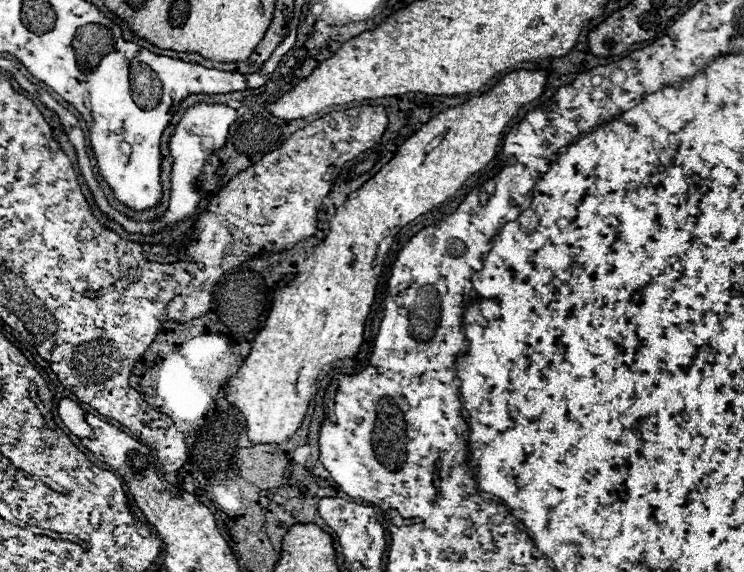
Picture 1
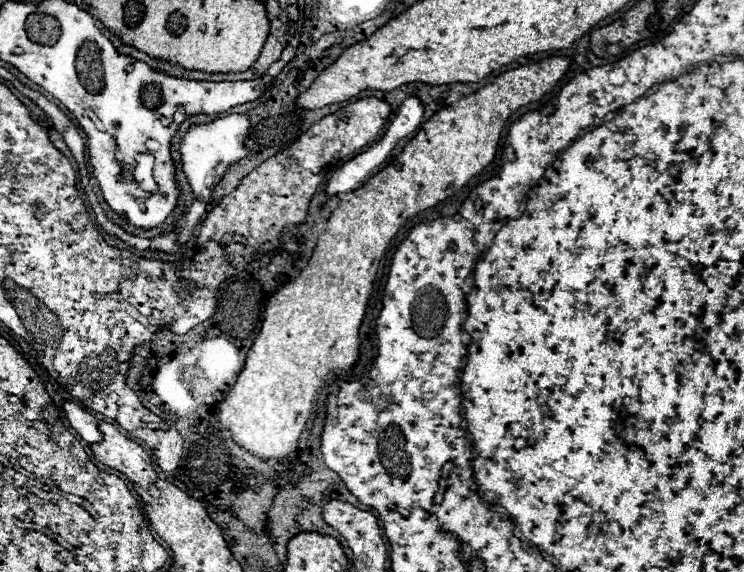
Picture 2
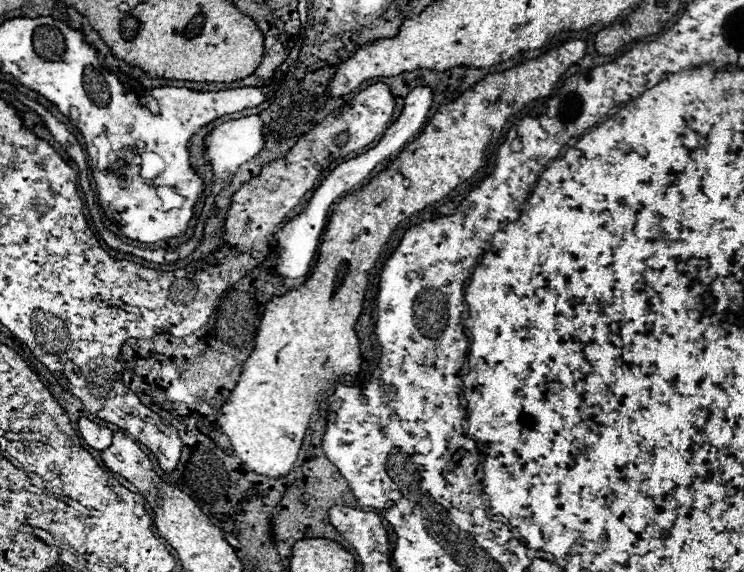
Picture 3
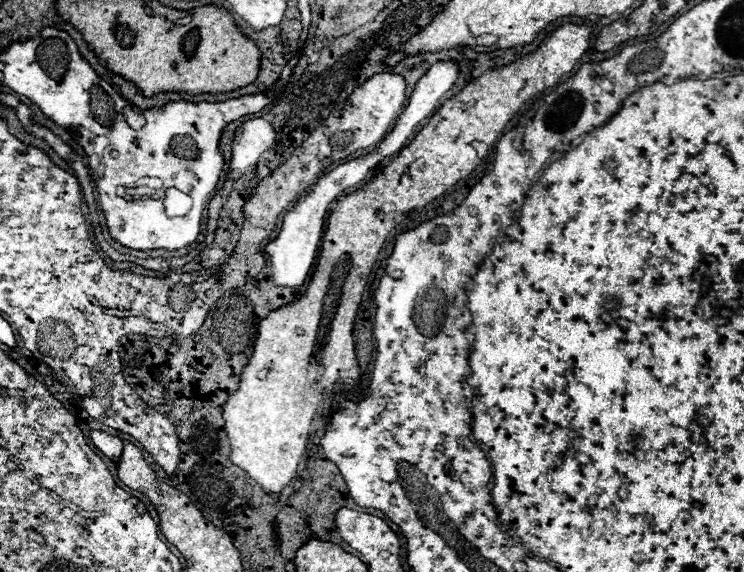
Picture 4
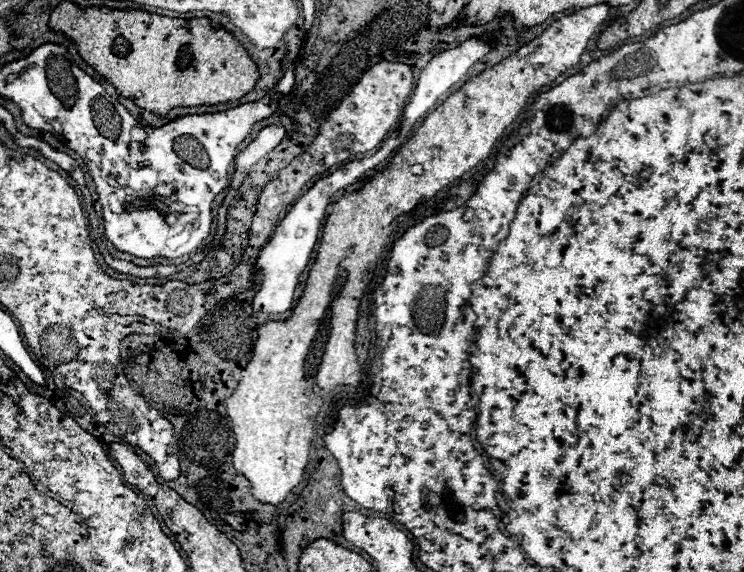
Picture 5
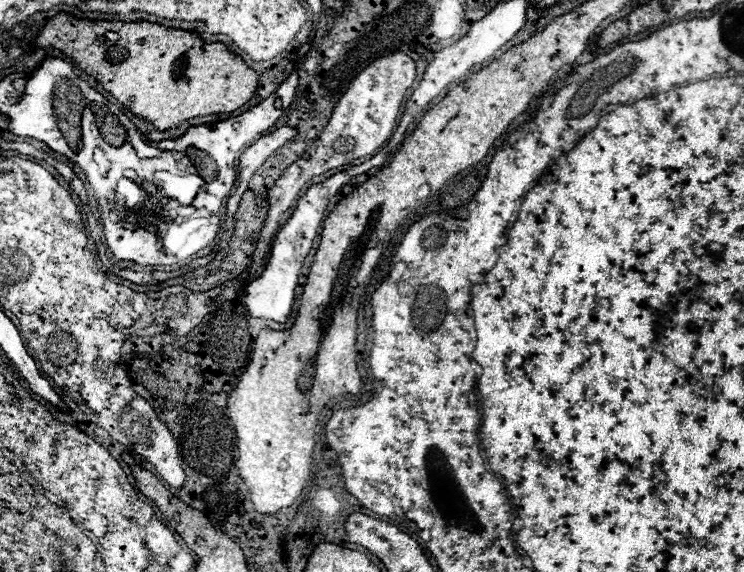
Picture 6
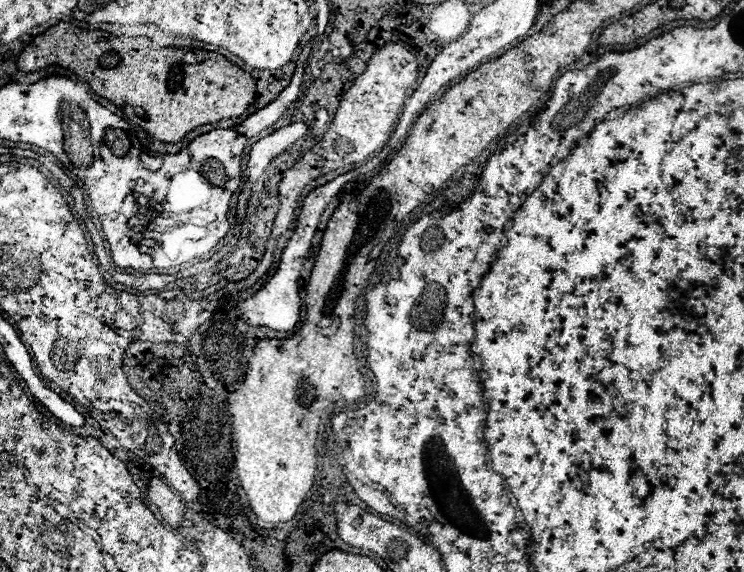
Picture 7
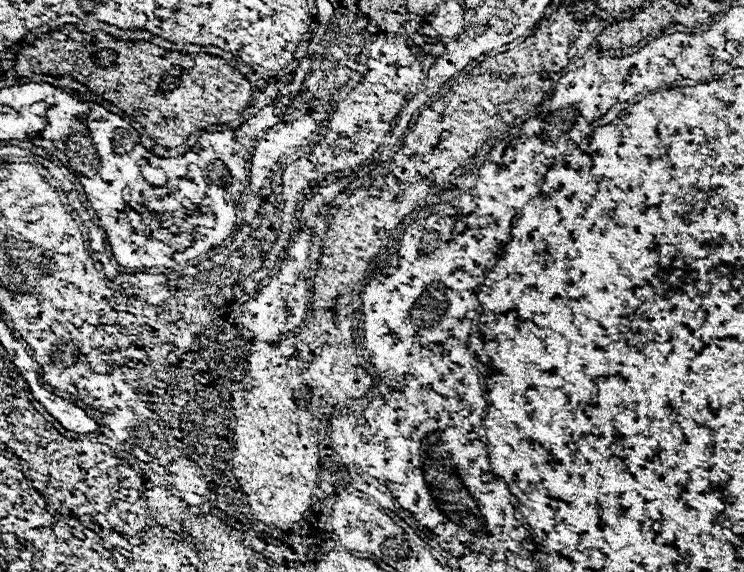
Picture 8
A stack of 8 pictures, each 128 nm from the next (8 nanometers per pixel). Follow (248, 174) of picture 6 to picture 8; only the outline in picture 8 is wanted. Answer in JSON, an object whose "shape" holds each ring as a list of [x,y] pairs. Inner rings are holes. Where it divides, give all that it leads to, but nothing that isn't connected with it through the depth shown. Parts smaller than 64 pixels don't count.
{"shape":[[[304,116],[302,120],[296,120],[290,126],[284,126],[282,130],[270,132],[268,138],[258,140],[250,160],[250,190],[260,190],[270,178],[270,170],[276,164],[276,160],[306,138],[310,138],[310,116]]]}

